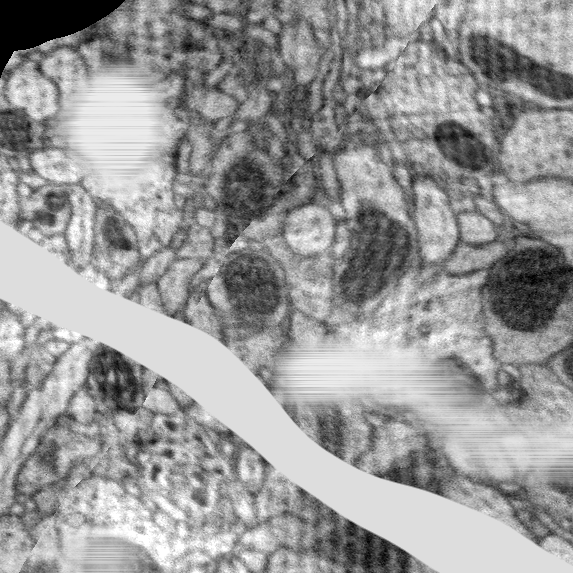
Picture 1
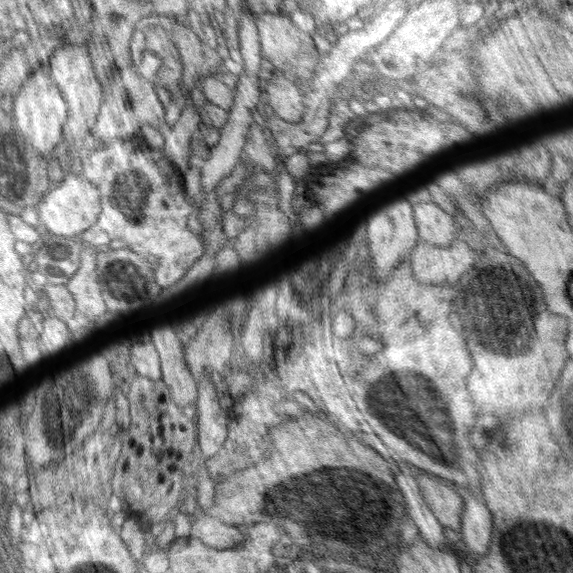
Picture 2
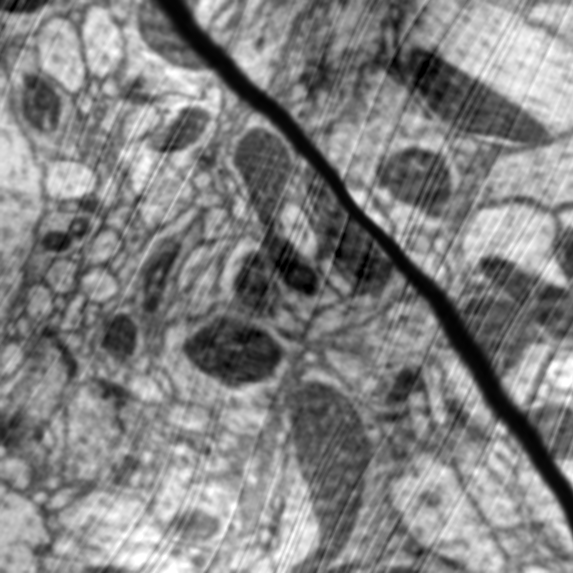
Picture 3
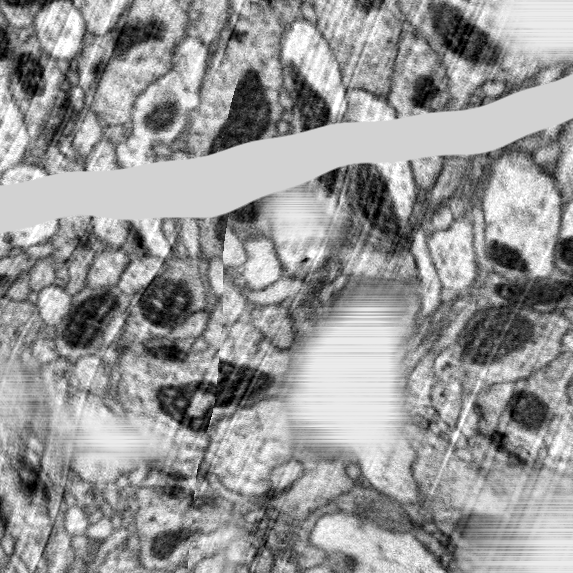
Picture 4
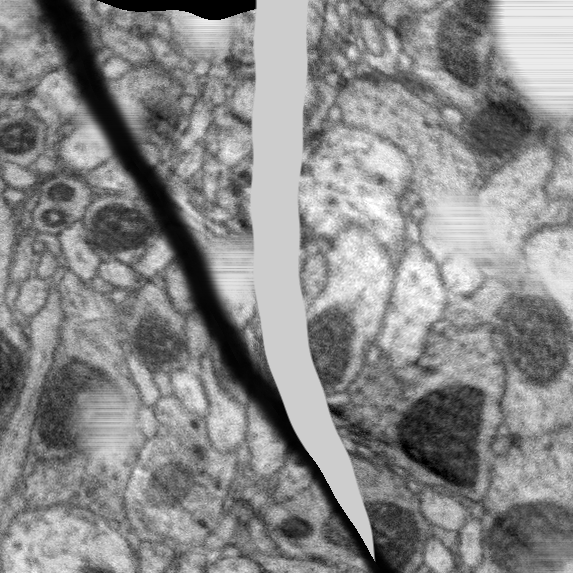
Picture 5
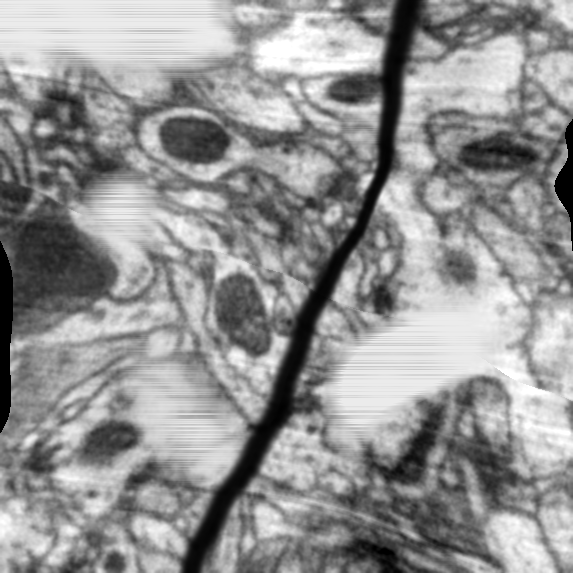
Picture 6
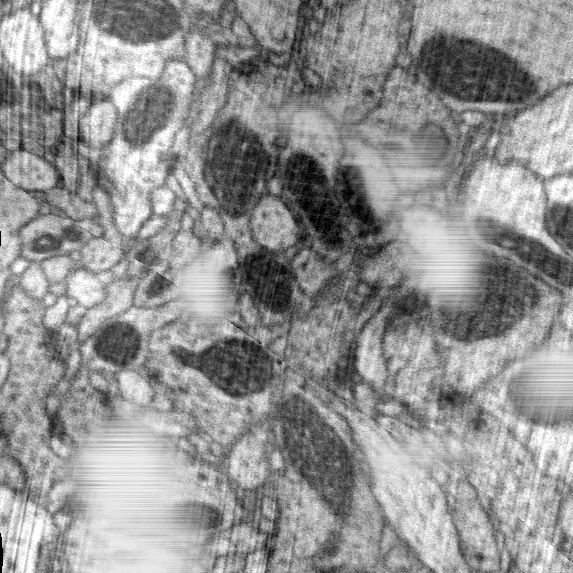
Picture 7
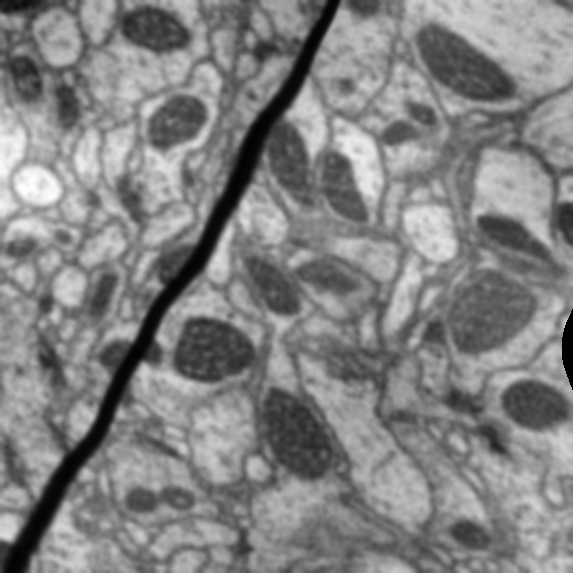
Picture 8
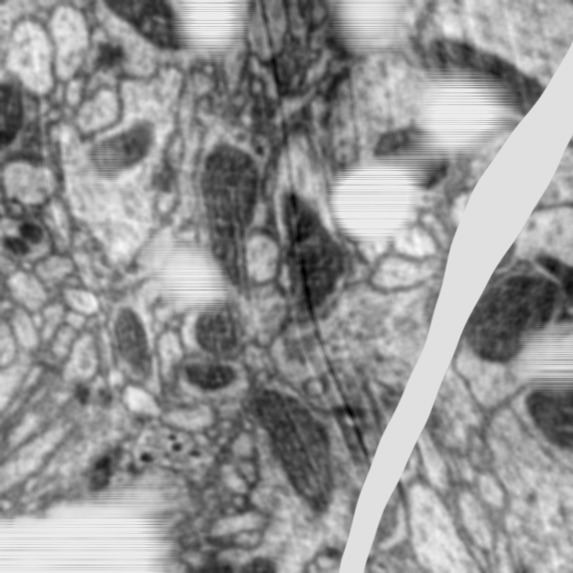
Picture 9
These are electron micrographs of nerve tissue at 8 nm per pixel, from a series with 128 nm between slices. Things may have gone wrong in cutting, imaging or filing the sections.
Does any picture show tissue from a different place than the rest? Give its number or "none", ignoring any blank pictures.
6

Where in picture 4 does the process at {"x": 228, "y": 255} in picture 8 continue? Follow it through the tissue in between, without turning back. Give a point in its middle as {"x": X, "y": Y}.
{"x": 259, "y": 271}

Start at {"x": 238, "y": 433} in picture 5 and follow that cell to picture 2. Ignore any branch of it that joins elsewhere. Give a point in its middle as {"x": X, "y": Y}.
{"x": 183, "y": 388}

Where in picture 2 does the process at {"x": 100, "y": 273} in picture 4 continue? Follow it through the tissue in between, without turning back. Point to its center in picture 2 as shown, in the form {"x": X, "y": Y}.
{"x": 62, "y": 302}

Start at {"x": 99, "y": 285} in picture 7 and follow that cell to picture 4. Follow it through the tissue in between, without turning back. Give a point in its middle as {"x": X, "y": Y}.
{"x": 54, "y": 301}

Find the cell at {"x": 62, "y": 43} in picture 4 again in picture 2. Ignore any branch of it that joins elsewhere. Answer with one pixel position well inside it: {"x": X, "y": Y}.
{"x": 39, "y": 110}

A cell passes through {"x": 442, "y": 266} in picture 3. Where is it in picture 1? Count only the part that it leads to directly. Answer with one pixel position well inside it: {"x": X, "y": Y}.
{"x": 477, "y": 230}

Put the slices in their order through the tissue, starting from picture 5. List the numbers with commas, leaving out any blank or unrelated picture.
5, 2, 1, 9, 3, 7, 8, 4

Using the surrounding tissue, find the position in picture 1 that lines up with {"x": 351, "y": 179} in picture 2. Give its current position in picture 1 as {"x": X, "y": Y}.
{"x": 368, "y": 126}

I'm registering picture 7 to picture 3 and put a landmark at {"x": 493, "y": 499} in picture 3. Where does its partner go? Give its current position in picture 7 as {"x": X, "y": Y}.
{"x": 469, "y": 530}

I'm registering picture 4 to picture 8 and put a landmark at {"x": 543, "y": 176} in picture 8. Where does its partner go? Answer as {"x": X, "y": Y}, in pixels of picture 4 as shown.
{"x": 549, "y": 216}

